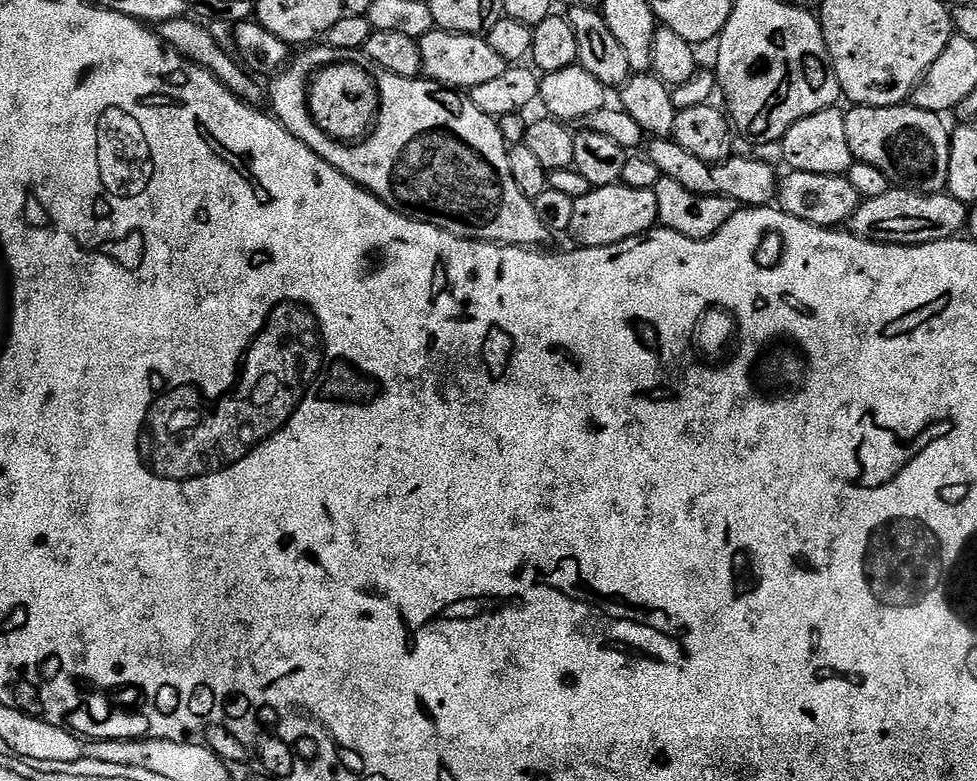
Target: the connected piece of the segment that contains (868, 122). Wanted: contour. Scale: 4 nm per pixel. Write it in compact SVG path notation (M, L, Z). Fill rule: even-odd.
M907 103L896 104L893 108L862 108L852 106L844 112L846 118L846 139L850 142L853 161L870 162L870 166L882 170L893 185L908 188L911 192L924 192L932 196L935 192L944 192L948 186L950 174L950 146L952 138L950 128L943 124L935 112L927 112Z

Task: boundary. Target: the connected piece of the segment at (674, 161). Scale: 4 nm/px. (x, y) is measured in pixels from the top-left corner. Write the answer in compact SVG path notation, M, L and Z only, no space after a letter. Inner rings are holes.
M652 138L647 141L646 155L658 166L666 178L686 186L699 196L729 196L737 205L762 208L771 205L778 196L778 175L764 160L751 160L748 156L733 155L723 164L707 164L702 158L694 158L690 150L682 150L671 138Z

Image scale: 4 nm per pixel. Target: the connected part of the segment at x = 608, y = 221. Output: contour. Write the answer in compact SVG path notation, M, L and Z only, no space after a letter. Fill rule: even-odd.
M617 182L606 186L605 188L593 188L590 194L582 194L582 198L574 200L574 218L570 221L570 236L571 239L576 239L575 243L581 248L597 248L598 246L610 246L622 242L626 238L634 238L635 236L643 236L657 227L660 215L658 214L658 198L653 190L634 190L630 186L626 186L623 182Z

